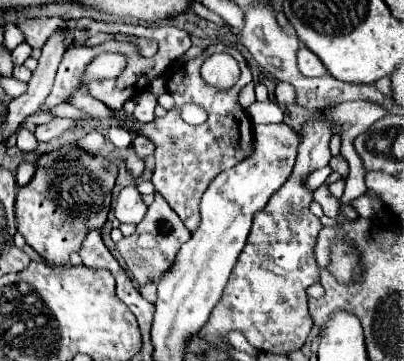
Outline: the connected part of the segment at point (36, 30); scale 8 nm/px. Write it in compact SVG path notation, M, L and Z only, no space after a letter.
M43 18L43 20L25 20L25 22L19 22L17 26L19 26L19 28L23 30L23 34L27 36L27 44L29 44L31 48L43 48L43 46L45 46L45 42L47 42L47 39L58 29L74 29L72 24L69 28L63 22L61 22L59 18L47 18L47 20L45 20L45 18Z

